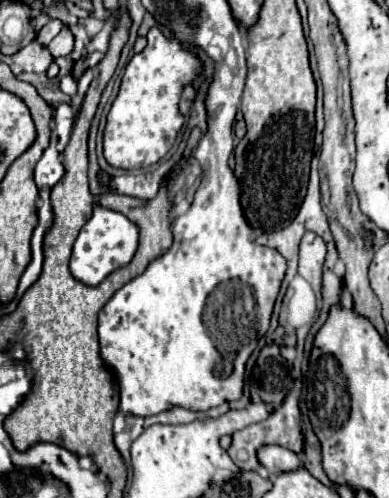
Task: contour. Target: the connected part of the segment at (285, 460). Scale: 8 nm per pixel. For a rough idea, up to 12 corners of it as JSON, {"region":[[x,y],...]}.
{"region":[[280,445],[256,451],[274,475],[300,467],[298,455]]}

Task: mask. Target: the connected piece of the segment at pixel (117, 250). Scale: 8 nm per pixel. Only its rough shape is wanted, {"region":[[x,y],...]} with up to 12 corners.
{"region":[[96,205],[70,271],[94,287],[138,249],[136,225]]}

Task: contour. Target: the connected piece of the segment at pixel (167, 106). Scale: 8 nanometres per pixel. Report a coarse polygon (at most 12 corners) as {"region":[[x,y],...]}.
{"region":[[152,27],[124,71],[104,129],[112,167],[172,147],[178,99],[200,59]]}

